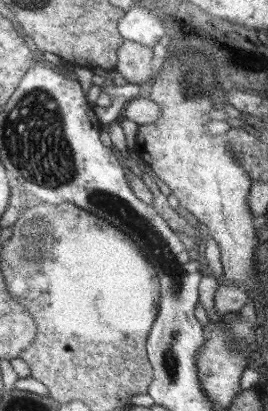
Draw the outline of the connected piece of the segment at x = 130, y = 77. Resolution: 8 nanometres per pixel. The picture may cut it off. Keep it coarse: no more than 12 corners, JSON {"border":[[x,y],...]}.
{"border":[[123,41],[113,69],[119,81],[151,83],[156,69],[151,49]]}

